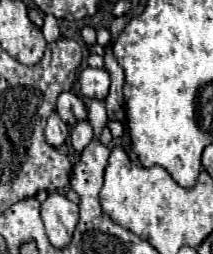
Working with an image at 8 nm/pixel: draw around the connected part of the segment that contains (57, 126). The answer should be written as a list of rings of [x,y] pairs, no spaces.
[[[53,111],[47,119],[47,125],[45,125],[47,143],[53,145],[53,147],[61,147],[67,141],[67,135],[69,135],[69,125],[63,123],[61,117]]]

